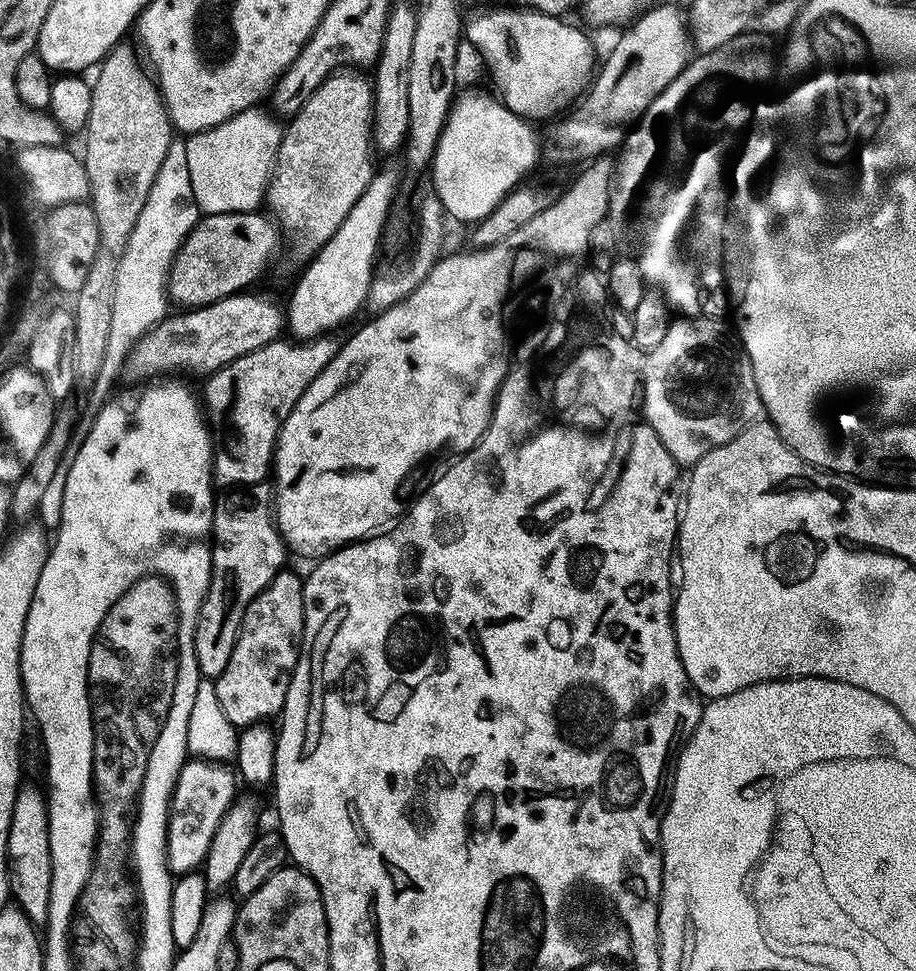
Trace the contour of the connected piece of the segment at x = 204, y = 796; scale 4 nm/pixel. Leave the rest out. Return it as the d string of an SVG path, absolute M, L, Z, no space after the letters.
M188 758L185 759L182 770L178 774L176 779L176 785L172 791L172 803L168 805L168 870L173 874L183 874L185 872L197 871L203 865L204 860L208 857L208 851L210 850L210 842L214 842L214 834L218 830L218 826L222 822L222 818L226 814L226 810L232 801L237 799L238 792L236 792L236 780L238 784L238 776L231 767L228 769L229 765L227 763L221 762L219 760L205 760L203 758Z

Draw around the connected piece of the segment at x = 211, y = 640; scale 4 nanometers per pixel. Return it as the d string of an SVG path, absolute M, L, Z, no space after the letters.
M267 483L251 486L236 486L229 496L215 501L212 509L212 573L208 583L208 593L198 614L198 622L194 630L194 654L198 662L201 677L215 678L226 670L226 662L230 662L230 654L234 650L234 642L238 638L238 630L242 622L242 614L246 606L258 595L267 584L285 567L286 545L276 529L273 509L270 507L270 488Z

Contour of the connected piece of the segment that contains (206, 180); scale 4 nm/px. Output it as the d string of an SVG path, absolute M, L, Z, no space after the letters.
M254 106L247 108L226 122L210 130L191 133L185 139L190 183L201 213L252 212L263 203L283 127L260 110Z

